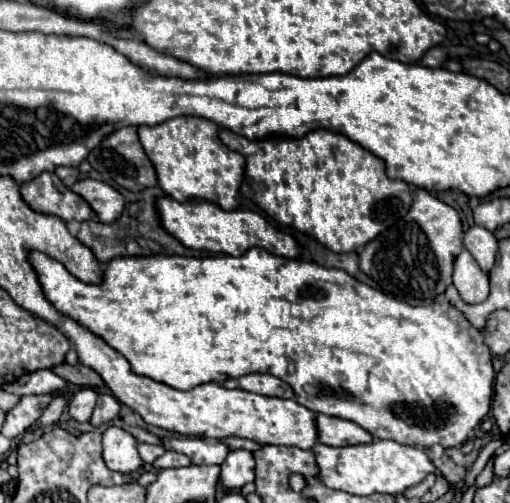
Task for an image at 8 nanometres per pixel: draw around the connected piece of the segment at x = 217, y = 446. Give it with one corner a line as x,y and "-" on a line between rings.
163,437
163,447
185,453
195,465
221,465
229,449
215,439
169,439

